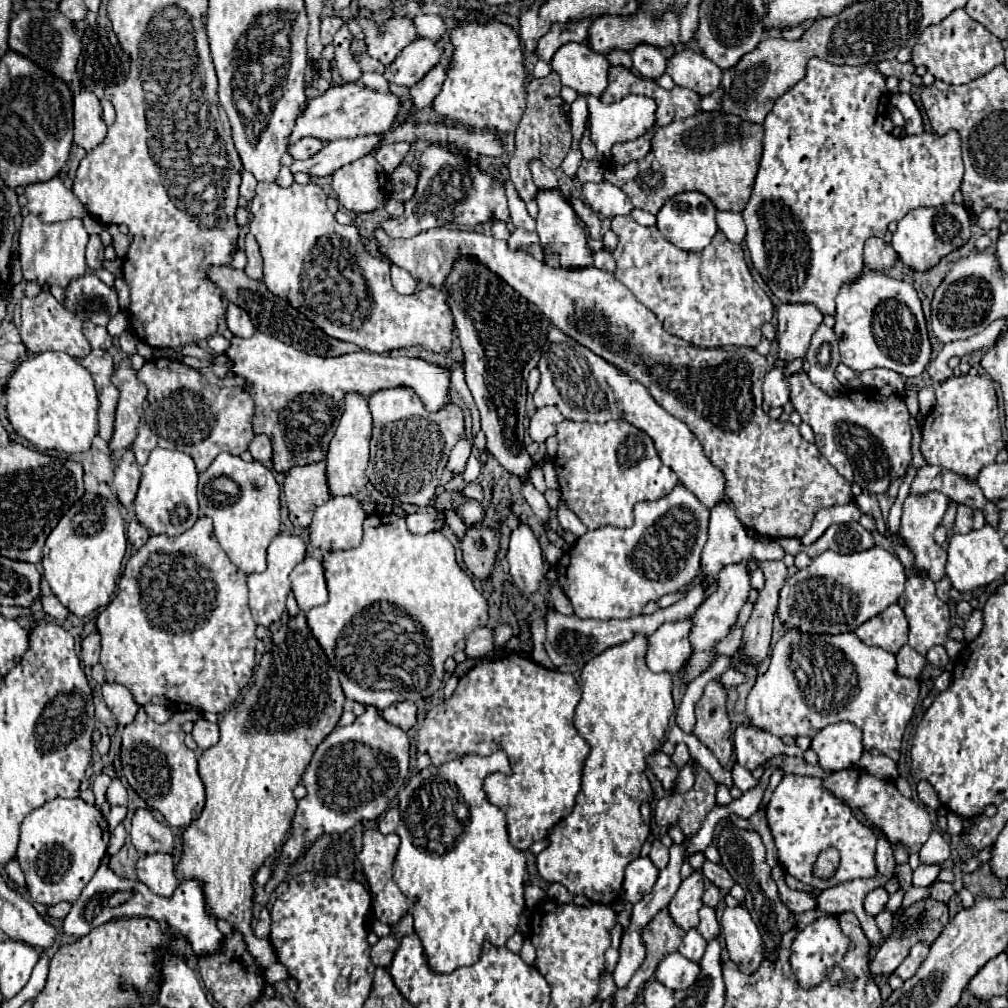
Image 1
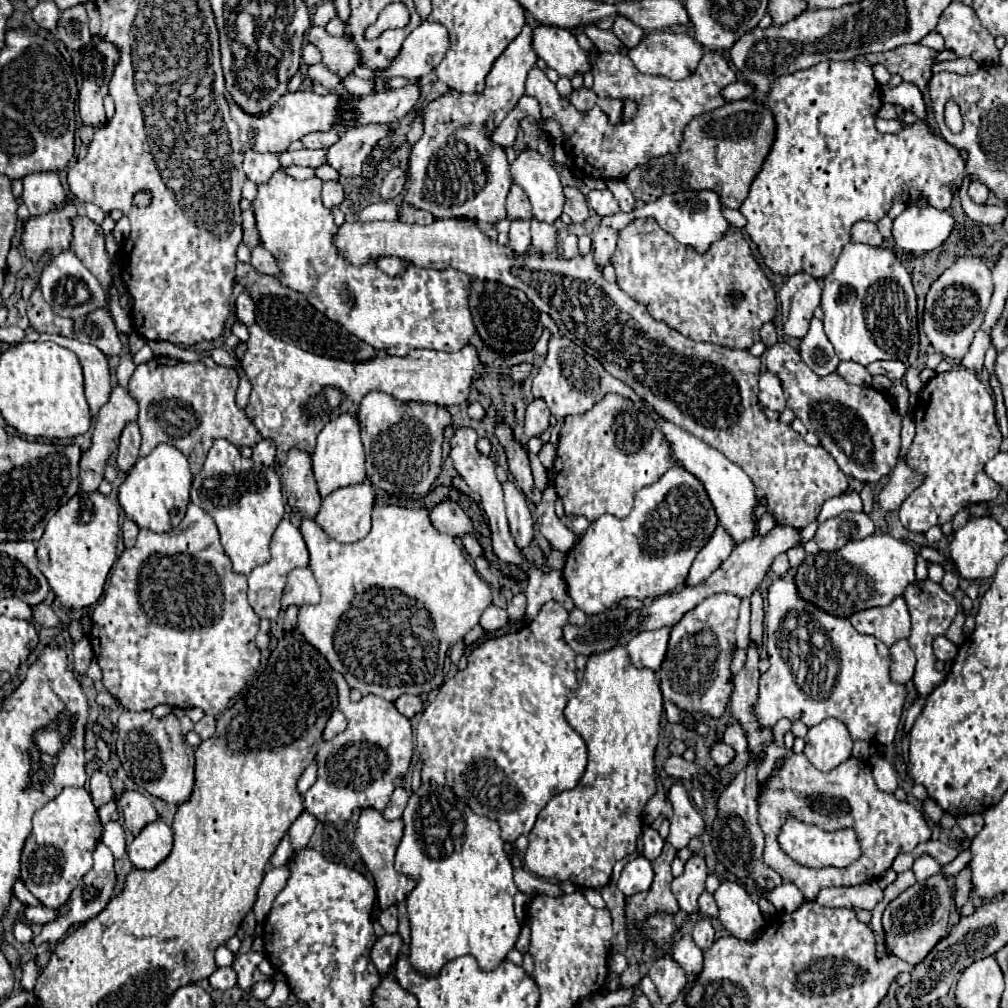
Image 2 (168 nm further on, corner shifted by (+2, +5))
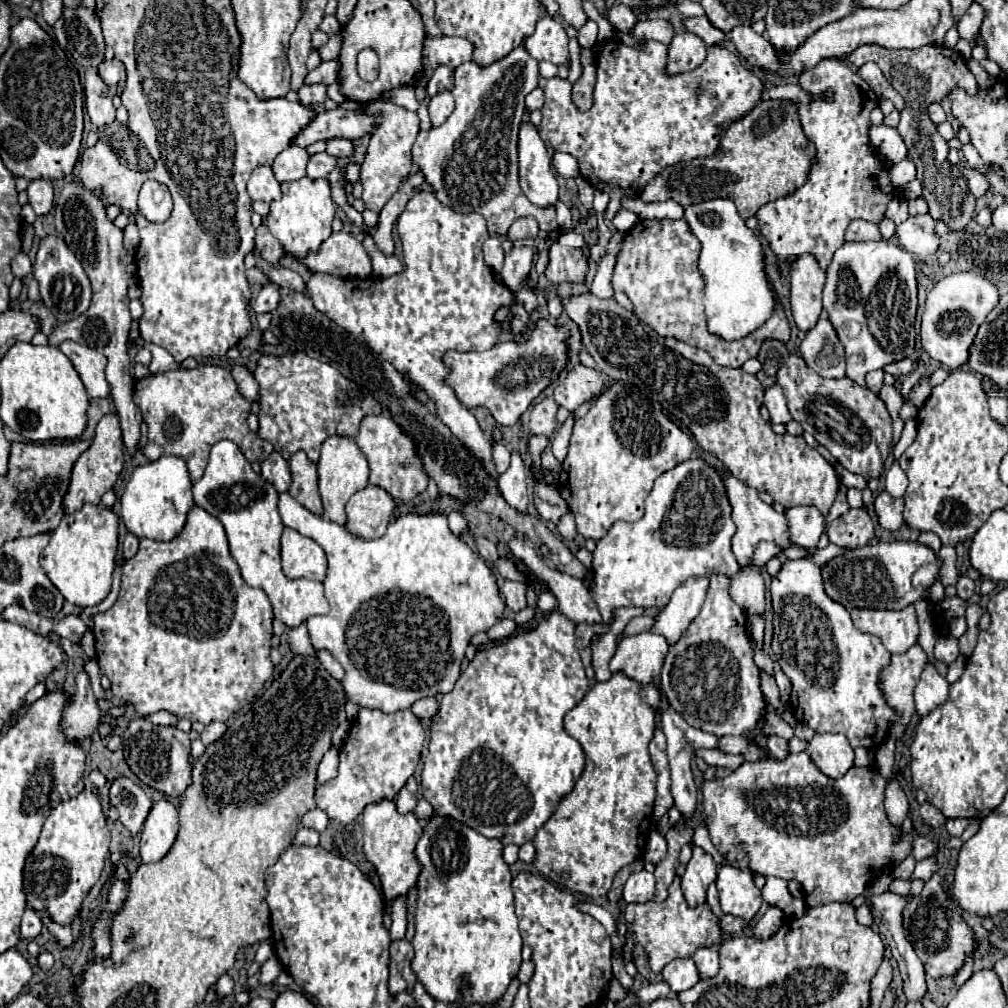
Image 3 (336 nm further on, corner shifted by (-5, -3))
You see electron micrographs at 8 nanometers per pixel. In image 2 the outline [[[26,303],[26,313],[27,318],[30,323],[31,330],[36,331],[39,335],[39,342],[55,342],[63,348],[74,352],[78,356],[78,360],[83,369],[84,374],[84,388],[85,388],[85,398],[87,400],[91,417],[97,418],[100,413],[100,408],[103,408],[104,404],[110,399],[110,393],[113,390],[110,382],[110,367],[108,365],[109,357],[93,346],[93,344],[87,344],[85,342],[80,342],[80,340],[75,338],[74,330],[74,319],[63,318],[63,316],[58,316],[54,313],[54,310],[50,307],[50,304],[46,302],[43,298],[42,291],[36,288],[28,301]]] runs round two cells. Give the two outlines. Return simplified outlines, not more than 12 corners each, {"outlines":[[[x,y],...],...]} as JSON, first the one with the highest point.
{"outlines":[[[36,288],[26,303],[31,330],[75,338],[74,319],[54,313]],[[42,333],[74,352],[91,417],[110,399],[109,357],[76,338]]]}

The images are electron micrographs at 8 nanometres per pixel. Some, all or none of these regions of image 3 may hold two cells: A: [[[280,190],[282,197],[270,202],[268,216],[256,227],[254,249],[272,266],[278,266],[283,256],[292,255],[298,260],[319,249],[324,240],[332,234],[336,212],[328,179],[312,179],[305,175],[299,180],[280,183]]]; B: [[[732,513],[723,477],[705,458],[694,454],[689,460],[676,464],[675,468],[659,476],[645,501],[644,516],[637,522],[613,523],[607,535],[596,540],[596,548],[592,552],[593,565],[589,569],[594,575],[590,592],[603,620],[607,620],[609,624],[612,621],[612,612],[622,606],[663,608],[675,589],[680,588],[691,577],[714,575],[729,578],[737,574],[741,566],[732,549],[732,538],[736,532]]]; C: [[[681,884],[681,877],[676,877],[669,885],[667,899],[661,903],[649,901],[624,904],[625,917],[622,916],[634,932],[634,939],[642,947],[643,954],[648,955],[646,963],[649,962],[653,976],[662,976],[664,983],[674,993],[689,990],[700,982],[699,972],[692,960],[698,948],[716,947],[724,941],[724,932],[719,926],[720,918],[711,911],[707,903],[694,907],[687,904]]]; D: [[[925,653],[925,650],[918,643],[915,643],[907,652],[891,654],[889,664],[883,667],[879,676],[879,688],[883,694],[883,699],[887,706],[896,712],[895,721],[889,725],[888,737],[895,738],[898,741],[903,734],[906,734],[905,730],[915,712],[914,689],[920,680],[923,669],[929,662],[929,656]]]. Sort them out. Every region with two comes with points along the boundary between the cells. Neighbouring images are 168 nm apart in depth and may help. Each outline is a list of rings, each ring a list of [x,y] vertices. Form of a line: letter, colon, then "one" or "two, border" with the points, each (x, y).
A: two, border (264, 221), (266, 228), (290, 254)
B: one
C: two, border (691, 958), (673, 959), (662, 969), (659, 975)
D: one

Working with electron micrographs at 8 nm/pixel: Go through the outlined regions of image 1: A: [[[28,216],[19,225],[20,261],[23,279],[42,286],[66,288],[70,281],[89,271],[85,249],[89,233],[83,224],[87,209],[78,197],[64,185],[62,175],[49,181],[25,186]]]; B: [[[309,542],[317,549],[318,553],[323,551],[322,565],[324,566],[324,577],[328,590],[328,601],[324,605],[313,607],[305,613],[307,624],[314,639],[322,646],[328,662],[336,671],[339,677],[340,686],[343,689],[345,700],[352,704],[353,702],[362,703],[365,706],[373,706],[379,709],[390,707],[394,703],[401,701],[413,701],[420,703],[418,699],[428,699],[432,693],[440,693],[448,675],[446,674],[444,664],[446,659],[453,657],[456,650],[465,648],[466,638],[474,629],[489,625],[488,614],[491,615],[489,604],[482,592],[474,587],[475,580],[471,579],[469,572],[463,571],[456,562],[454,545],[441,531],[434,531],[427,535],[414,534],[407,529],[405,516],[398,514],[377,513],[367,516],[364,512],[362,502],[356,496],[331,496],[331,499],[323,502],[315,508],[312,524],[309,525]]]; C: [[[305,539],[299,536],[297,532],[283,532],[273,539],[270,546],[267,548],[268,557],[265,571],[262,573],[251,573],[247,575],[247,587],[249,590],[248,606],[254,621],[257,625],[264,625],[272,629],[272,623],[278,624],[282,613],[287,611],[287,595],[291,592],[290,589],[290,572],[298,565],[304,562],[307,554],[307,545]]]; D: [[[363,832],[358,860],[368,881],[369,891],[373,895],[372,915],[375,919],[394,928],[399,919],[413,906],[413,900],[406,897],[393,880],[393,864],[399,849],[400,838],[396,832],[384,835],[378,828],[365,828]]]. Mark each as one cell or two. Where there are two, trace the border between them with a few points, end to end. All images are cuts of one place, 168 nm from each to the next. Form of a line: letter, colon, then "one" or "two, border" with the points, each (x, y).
A: two, border (29, 214), (34, 214), (46, 222), (56, 222), (72, 217), (83, 219)
B: two, border (367, 516), (362, 524), (360, 544), (354, 548), (330, 550), (325, 554)
C: one
D: one

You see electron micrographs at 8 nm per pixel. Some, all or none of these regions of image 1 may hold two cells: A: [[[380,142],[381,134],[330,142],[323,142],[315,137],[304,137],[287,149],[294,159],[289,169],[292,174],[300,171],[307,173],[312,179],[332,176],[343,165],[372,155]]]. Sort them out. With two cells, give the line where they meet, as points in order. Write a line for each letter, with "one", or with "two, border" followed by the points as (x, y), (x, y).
A: two, border (324, 142), (323, 146), (312, 156), (294, 160)

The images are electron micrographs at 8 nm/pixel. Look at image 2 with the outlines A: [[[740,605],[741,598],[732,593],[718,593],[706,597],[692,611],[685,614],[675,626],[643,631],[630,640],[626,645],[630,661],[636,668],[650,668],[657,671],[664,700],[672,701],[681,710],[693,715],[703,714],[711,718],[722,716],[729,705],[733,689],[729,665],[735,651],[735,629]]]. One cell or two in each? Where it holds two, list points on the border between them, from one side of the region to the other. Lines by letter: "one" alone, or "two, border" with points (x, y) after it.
A: two, border (671, 627), (667, 649), (658, 671)

